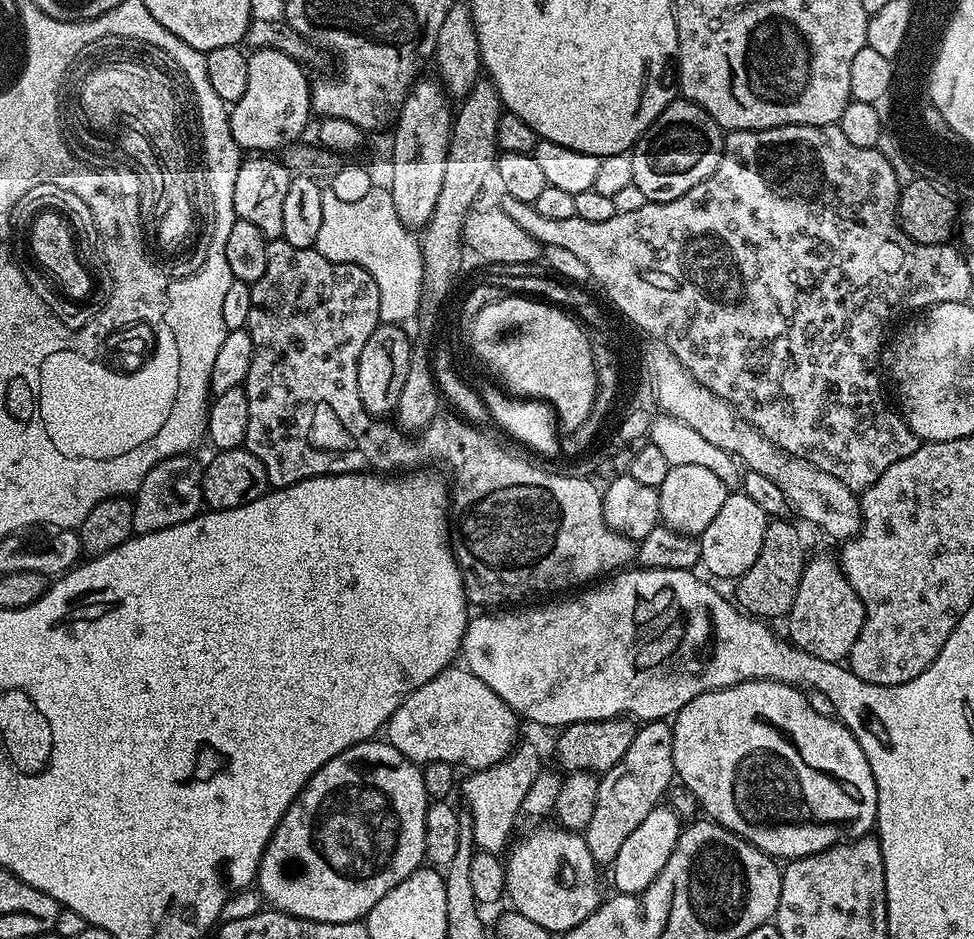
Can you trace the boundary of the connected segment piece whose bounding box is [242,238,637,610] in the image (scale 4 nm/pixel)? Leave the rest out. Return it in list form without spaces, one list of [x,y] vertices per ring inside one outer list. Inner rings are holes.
[[[283,238],[269,240],[266,250],[266,271],[262,278],[252,285],[252,297],[250,298],[250,318],[248,319],[247,331],[250,342],[253,343],[253,356],[250,358],[250,368],[247,378],[242,385],[246,394],[246,402],[250,406],[250,422],[246,422],[246,438],[243,447],[247,448],[258,462],[266,470],[266,478],[273,489],[285,488],[291,484],[302,482],[306,478],[315,476],[337,476],[343,472],[371,472],[373,474],[396,474],[401,470],[408,470],[411,464],[424,466],[427,460],[444,460],[446,467],[452,471],[450,488],[450,520],[454,527],[450,532],[452,550],[456,554],[456,564],[460,567],[460,578],[464,583],[464,596],[469,605],[478,607],[480,610],[496,610],[499,604],[504,606],[516,606],[521,602],[528,602],[531,596],[544,598],[547,592],[552,594],[564,594],[569,590],[579,589],[581,586],[591,585],[599,581],[603,572],[615,574],[627,569],[636,559],[637,545],[625,536],[617,536],[611,526],[606,522],[602,514],[602,502],[604,497],[601,489],[595,488],[588,480],[580,476],[563,476],[560,472],[547,472],[544,468],[535,468],[528,460],[520,456],[511,456],[500,444],[495,444],[486,431],[467,423],[456,414],[438,414],[432,419],[432,425],[424,429],[422,439],[424,444],[408,444],[409,437],[395,423],[387,419],[371,416],[362,406],[362,398],[358,398],[358,358],[362,354],[362,346],[366,346],[366,338],[374,334],[376,327],[381,324],[380,299],[378,298],[378,286],[374,278],[362,266],[353,264],[335,264],[330,262],[322,253],[317,252],[315,247],[299,248],[290,246]]]

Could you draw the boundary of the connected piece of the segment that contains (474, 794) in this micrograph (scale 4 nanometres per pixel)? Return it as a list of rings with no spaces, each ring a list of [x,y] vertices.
[[[523,744],[517,745],[501,763],[477,769],[467,775],[468,779],[461,781],[460,794],[463,794],[465,805],[473,816],[475,844],[481,851],[498,854],[504,846],[507,847],[510,832],[515,829],[518,810],[542,767],[537,750],[530,744]]]

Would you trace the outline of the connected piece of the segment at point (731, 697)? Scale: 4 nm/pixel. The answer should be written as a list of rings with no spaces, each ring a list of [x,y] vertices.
[[[747,680],[722,690],[714,690],[706,694],[698,694],[682,710],[677,712],[671,721],[672,737],[674,738],[674,770],[675,779],[688,787],[688,792],[704,807],[703,815],[709,820],[715,820],[722,827],[741,836],[766,855],[779,858],[781,861],[798,860],[801,856],[816,856],[852,840],[859,840],[875,829],[876,811],[878,810],[878,790],[874,782],[874,774],[870,770],[870,762],[866,762],[866,754],[862,754],[862,746],[850,734],[850,730],[839,720],[822,717],[811,709],[809,697],[801,689],[793,688],[790,684],[779,684],[777,680]]]

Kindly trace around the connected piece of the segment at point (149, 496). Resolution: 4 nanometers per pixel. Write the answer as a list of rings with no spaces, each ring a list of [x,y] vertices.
[[[185,454],[183,456],[171,456],[162,462],[158,462],[150,470],[150,474],[146,474],[146,478],[142,478],[140,489],[134,493],[132,500],[132,509],[134,510],[134,526],[133,533],[150,534],[158,530],[166,530],[170,526],[178,526],[182,522],[186,522],[190,518],[200,515],[202,511],[202,478],[204,477],[204,469],[201,461],[195,460],[195,455]]]

